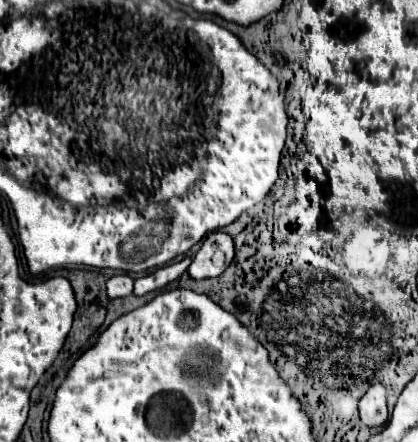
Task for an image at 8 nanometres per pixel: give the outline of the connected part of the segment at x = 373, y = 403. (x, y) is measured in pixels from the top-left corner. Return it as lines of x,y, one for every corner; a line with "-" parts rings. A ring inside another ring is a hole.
376,382
360,400
360,418
368,426
382,426
388,418
386,410
386,388
382,382

